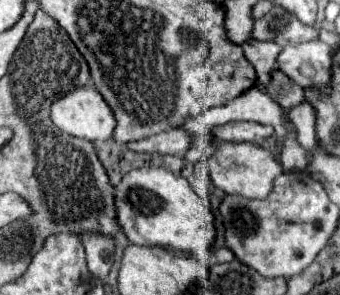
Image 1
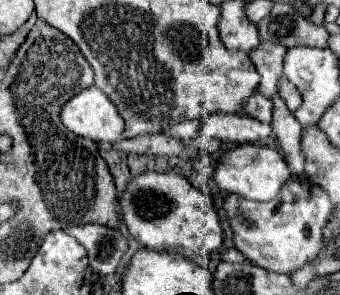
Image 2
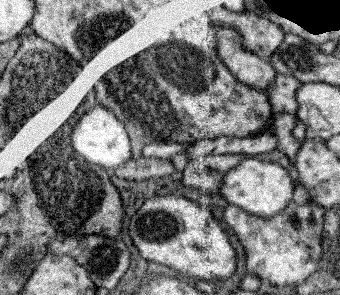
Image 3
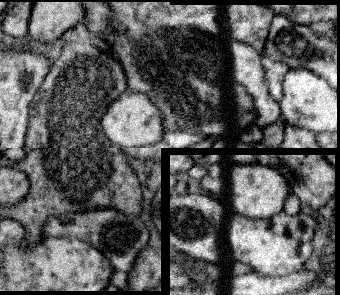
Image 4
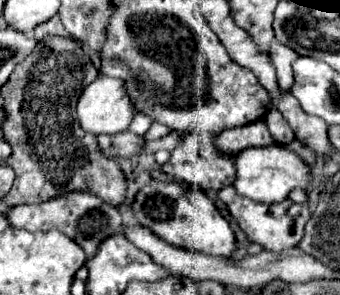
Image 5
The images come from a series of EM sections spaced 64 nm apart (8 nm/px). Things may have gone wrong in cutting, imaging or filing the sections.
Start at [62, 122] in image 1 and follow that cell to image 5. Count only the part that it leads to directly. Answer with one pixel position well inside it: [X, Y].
[105, 108]

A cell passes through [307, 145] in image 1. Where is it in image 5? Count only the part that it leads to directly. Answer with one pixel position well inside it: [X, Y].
[322, 92]

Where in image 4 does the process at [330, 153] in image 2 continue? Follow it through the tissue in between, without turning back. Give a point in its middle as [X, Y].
[316, 178]

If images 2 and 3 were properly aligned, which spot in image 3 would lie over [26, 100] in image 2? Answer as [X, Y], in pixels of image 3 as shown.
[16, 106]

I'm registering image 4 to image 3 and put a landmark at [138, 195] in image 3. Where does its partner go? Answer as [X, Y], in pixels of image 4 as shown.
[148, 172]

